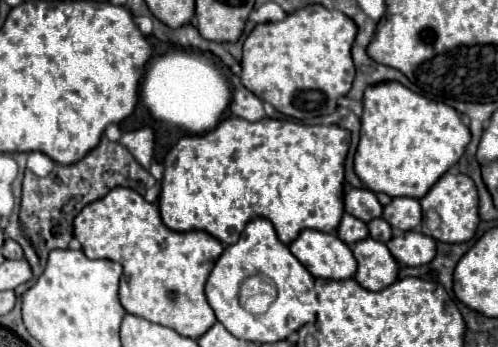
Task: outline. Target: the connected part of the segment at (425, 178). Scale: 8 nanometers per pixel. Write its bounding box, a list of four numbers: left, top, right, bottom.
[355,82,471,198]

